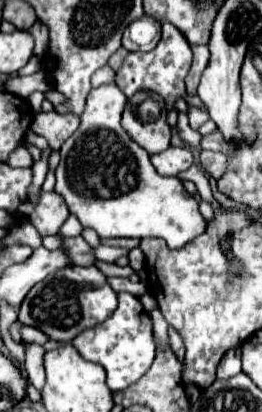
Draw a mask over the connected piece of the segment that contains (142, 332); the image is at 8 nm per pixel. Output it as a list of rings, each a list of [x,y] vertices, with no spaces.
[[[117,293],[119,307],[115,313],[105,319],[101,325],[95,325],[73,339],[75,349],[83,359],[103,365],[107,371],[107,387],[115,393],[119,389],[127,389],[135,381],[139,381],[145,371],[151,367],[155,359],[155,343],[153,343],[153,323],[141,301],[131,293]]]

